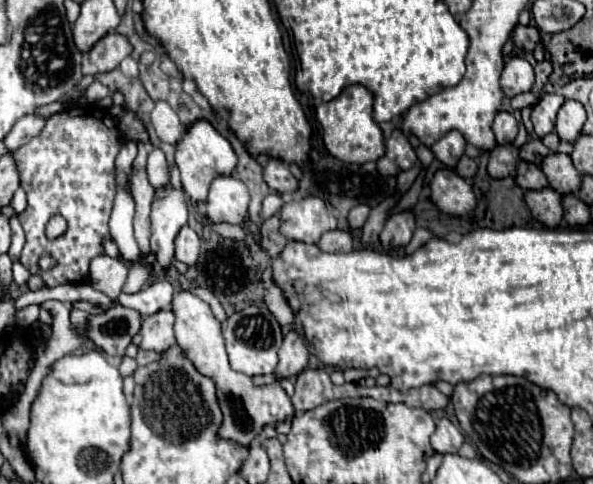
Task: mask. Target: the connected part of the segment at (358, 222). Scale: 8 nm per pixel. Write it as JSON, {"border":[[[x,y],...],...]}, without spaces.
{"border":[[[359,204],[359,206],[351,208],[351,210],[349,210],[349,226],[351,226],[353,230],[361,228],[361,226],[365,224],[367,216],[369,216],[369,210],[371,210],[371,208],[369,208],[367,204]]]}

